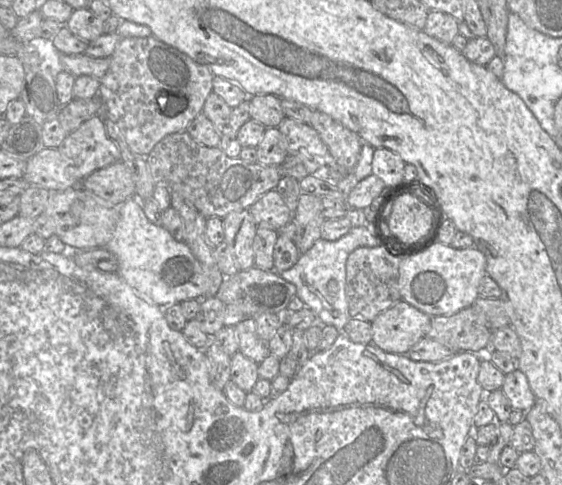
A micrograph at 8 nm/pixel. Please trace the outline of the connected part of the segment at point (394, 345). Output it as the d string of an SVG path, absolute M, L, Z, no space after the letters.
M401 300L372 322L372 344L389 354L406 354L430 329L431 318Z

